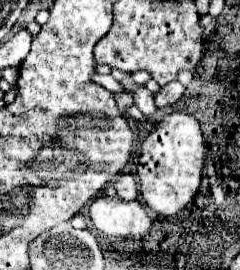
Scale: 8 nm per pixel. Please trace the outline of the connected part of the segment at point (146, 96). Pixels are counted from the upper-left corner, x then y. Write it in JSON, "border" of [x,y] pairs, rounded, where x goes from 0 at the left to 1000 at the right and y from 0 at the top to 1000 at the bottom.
{"border":[[[583,319],[550,356],[558,356],[558,378],[567,378],[567,393],[592,407],[600,430],[633,430],[633,422],[650,415],[642,348],[633,348],[608,319]]]}

